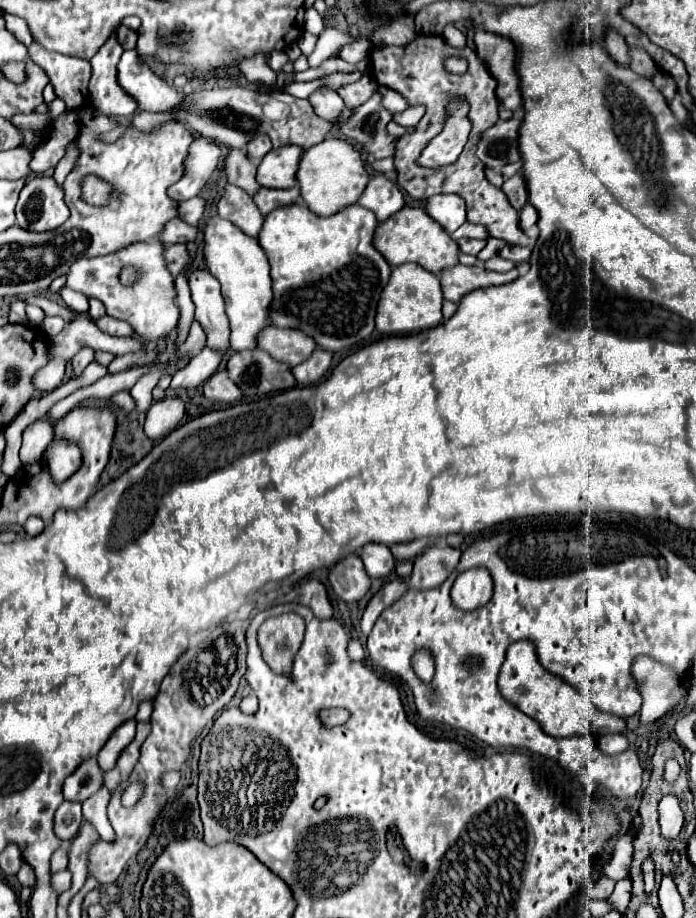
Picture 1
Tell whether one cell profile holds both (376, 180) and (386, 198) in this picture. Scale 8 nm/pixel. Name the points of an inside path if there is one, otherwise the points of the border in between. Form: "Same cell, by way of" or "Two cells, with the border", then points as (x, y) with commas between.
Same cell, by way of (385, 186)

